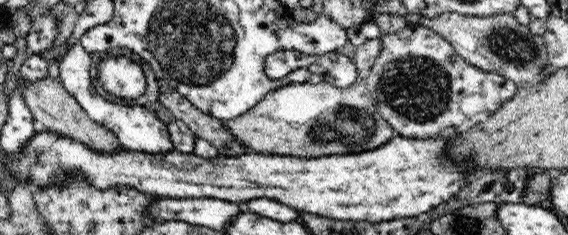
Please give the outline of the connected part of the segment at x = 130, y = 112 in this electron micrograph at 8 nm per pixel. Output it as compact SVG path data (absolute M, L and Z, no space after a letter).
M74 44L70 52L62 58L60 63L60 83L66 89L68 94L74 96L74 99L84 109L90 119L116 135L117 141L126 151L146 152L146 153L165 153L173 148L172 139L169 137L167 125L162 123L156 114L150 112L138 104L128 104L110 102L98 93L92 84L90 78L90 66L92 63L91 54L88 53L81 44Z

